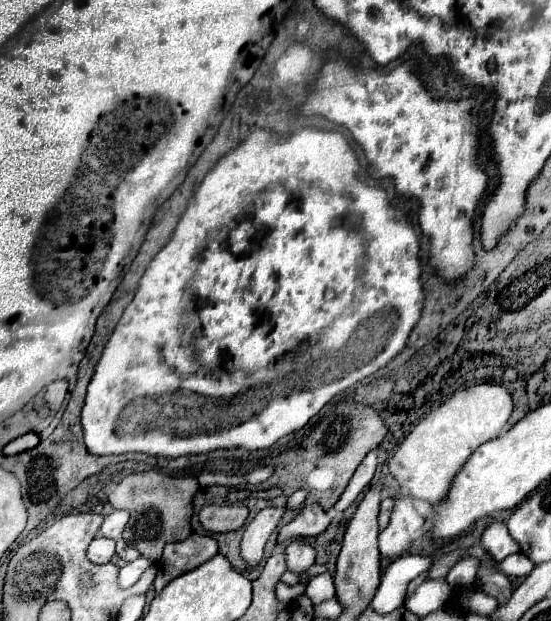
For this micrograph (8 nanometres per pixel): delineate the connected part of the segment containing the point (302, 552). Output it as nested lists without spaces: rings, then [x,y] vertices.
[[[293,540],[285,548],[285,556],[287,556],[287,570],[303,572],[315,562],[315,548],[303,540]]]

